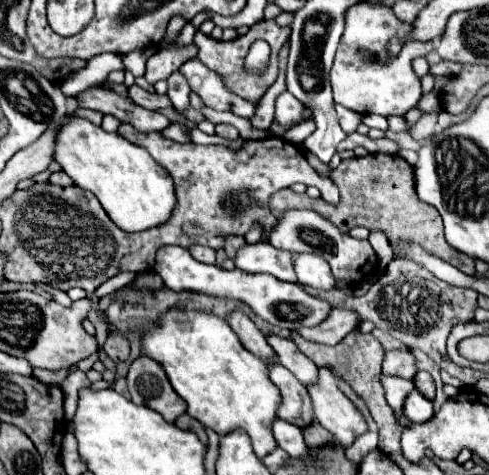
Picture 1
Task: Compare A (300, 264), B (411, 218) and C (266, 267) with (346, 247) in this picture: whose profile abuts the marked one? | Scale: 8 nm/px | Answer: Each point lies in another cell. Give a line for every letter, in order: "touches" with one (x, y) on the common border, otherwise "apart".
A: touches (320, 257)
B: touches (319, 214)
C: touches (279, 248)

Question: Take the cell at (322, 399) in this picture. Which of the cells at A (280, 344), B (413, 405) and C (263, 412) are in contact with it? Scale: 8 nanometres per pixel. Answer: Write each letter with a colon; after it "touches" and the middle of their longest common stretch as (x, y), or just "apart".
A: touches (316, 378)
B: apart
C: apart

